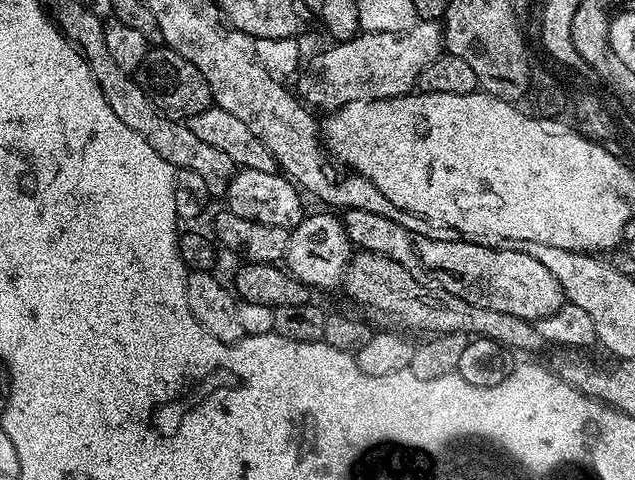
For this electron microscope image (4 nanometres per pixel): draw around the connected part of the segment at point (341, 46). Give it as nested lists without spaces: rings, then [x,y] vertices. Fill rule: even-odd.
[[[416,20],[415,24],[393,33],[364,33],[362,31],[349,38],[330,46],[332,49],[323,49],[302,70],[303,78],[299,81],[297,93],[308,106],[316,110],[334,111],[342,105],[354,101],[376,101],[390,97],[403,97],[412,92],[419,84],[421,71],[433,63],[433,59],[443,56],[443,26],[438,20]]]

